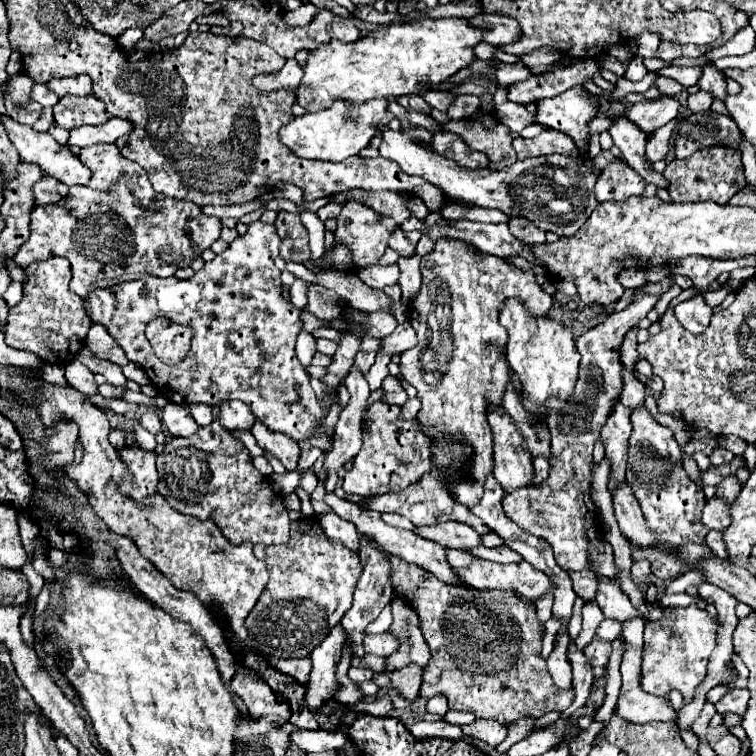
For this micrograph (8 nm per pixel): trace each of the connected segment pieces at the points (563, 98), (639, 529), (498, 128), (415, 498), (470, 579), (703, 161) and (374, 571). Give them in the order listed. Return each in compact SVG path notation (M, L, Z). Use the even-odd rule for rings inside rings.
M573 87L573 89L567 89L565 93L561 93L557 97L537 101L537 123L545 123L547 127L559 129L561 133L573 137L579 151L585 153L585 157L587 157L587 149L585 149L585 141L589 135L587 123L595 117L595 109L597 109L597 101L589 97L587 89L585 87Z
M623 485L617 491L613 491L613 505L615 505L617 523L623 535L631 543L639 543L639 547L647 547L647 543L655 543L655 531L647 527L647 521L643 519L643 511L635 501L629 485Z
M461 119L445 123L443 129L461 135L471 149L483 151L491 159L491 169L503 169L517 161L509 139L509 127L503 123L497 123L493 129L485 129L477 119Z
M431 471L431 473L425 473L423 479L419 479L417 483L413 483L411 487L407 487L407 489L403 489L403 491L399 491L399 493L385 493L385 495L371 497L371 499L359 497L359 495L347 495L347 499L353 501L353 503L357 503L357 505L369 503L369 507L371 507L373 511L379 511L379 513L399 513L399 515L411 519L417 527L433 525L433 521L441 523L441 521L449 521L449 519L451 519L451 521L463 521L463 523L467 523L467 525L473 527L479 535L491 533L491 529L489 529L485 523L481 523L481 519L475 517L467 507L463 507L463 505L459 505L459 503L455 505L455 501L449 497L449 493L437 483L433 471ZM427 521L431 521L431 523L427 523Z
M475 561L473 565L459 569L459 577L475 589L501 589L515 591L519 599L537 601L545 593L553 593L555 585L549 575L537 571L527 561L519 565L501 565L495 561Z
M709 147L707 157L705 149L693 153L683 161L673 161L665 169L665 179L669 181L669 195L675 203L691 203L691 201L715 201L727 203L739 189L747 185L741 165L741 155L731 147Z
M371 537L361 539L359 559L361 559L361 565L363 565L363 573L359 577L359 583L357 583L357 589L355 589L355 595L353 595L353 605L343 615L341 623L343 623L343 629L347 631L347 639L351 639L351 643L353 643L353 655L363 657L365 655L365 651L363 651L363 631L391 603L393 587L391 587L391 563L387 559L387 553L381 551Z

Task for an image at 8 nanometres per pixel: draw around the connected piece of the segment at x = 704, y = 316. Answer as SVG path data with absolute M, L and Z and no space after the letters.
M698 294L693 299L675 305L675 315L687 331L700 334L709 326L713 309L706 303L703 295Z

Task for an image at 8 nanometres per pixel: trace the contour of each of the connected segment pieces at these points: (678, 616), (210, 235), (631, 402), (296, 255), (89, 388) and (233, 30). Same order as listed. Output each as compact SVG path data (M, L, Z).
M697 605L677 607L673 615L663 617L661 621L649 621L645 625L645 651L643 651L643 681L641 687L647 693L669 697L671 689L683 693L685 703L691 703L695 697L697 685L707 675L707 663L711 651L717 647L719 619L711 617L705 609Z
M113 143L85 147L85 149L81 149L79 159L83 161L85 167L91 169L91 173L93 173L91 181L89 181L87 185L83 185L83 187L79 187L79 185L77 185L77 187L71 187L69 193L67 193L63 199L59 199L57 203L37 205L37 207L33 209L33 213L31 213L31 235L29 235L29 239L23 243L23 247L19 249L19 253L13 257L17 265L27 267L27 265L33 263L33 261L43 261L43 259L53 257L53 255L57 255L57 257L67 257L69 263L71 263L71 269L73 269L71 291L77 293L77 295L81 295L81 299L87 299L87 295L89 295L93 289L97 289L97 287L109 287L109 285L115 285L115 283L123 283L123 281L135 279L135 271L141 271L141 273L147 273L147 275L155 275L155 277L171 277L171 275L175 275L177 269L189 267L197 257L201 257L201 253L203 253L205 249L209 249L209 247L219 239L221 221L219 221L217 217L205 215L205 213L201 211L201 207L197 207L197 205L191 203L191 201L177 201L177 199L159 195L159 193L151 187L151 183L149 183L149 179L147 179L147 173L143 171L143 167L139 167L139 165L137 165L135 161L131 161L131 159L125 159L125 157L121 155L121 151L119 151Z
M623 367L623 395L621 395L623 405L627 405L629 409L635 409L639 403L643 405L645 391L647 387L635 377L635 369Z
M279 211L275 219L275 229L283 239L281 257L285 261L307 261L311 257L311 249L307 243L307 229L303 227L297 213Z
M75 358L71 360L71 363L65 365L65 379L69 385L83 391L83 394L87 396L92 396L98 392L98 384L94 379L94 374Z
M231 23L229 27L211 27L211 33L215 35L225 35L225 37L239 37L243 31L241 23Z

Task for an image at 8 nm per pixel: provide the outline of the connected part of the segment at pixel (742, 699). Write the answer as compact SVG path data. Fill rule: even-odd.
M731 689L725 697L721 697L715 703L717 713L737 713L743 715L743 711L747 711L747 699L749 699L749 691L747 689Z

